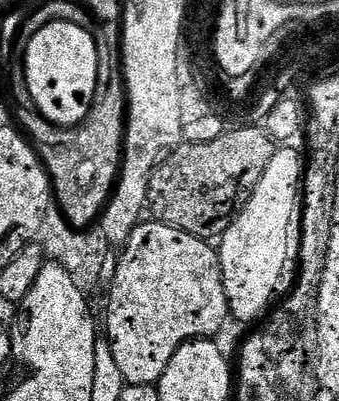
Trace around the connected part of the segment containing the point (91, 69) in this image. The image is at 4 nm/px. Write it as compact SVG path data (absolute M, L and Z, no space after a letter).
M64 19L58 20L57 23L48 21L34 33L28 47L22 52L22 60L25 69L26 95L36 102L32 102L35 110L53 127L75 129L90 113L98 85L100 62L95 34L91 30L88 32L86 28L79 27L76 23L67 23Z

